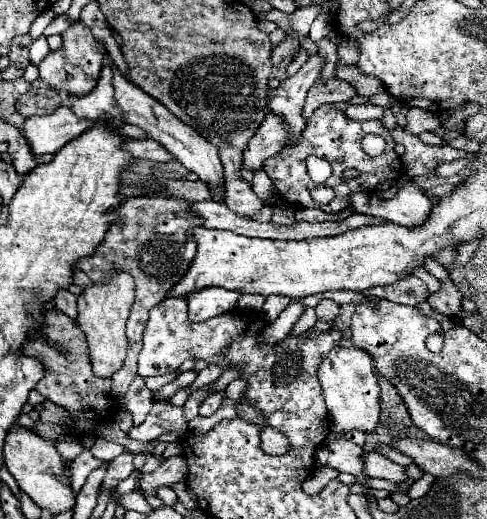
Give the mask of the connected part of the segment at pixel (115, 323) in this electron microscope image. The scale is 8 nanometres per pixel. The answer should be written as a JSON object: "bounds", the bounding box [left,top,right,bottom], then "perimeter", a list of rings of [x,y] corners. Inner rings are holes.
{"bounds":[77,273,135,377],"perimeter":[[[115,273],[109,283],[95,283],[87,287],[83,295],[79,295],[79,317],[77,323],[87,337],[89,359],[95,377],[111,377],[119,367],[123,367],[123,359],[127,355],[127,337],[125,337],[125,323],[133,305],[135,297],[135,283],[127,273]]]}

